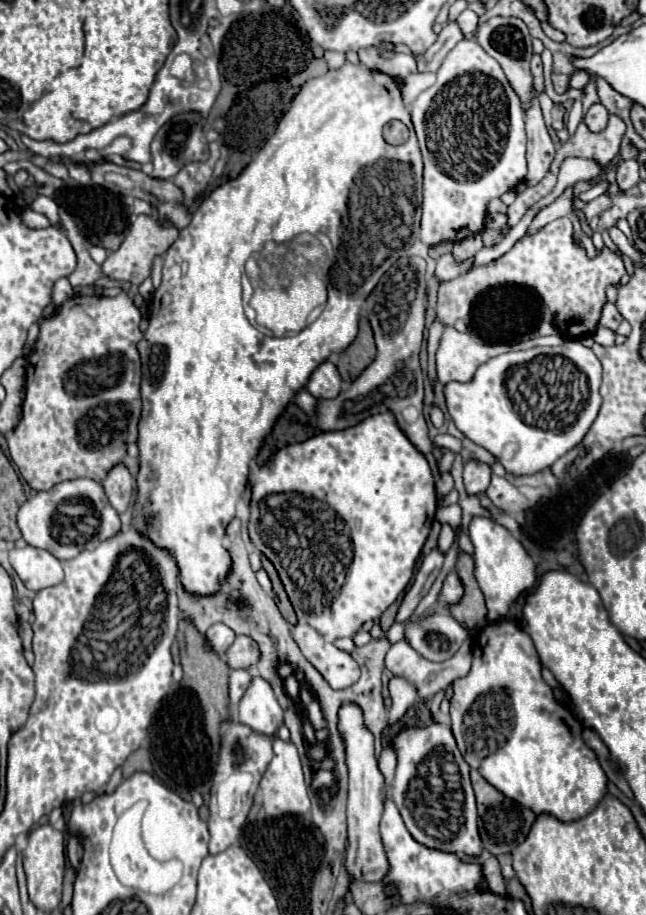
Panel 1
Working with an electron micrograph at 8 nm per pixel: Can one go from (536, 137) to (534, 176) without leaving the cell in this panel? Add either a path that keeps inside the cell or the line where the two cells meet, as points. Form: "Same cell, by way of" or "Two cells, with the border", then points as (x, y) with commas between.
Same cell, by way of (536, 157)

